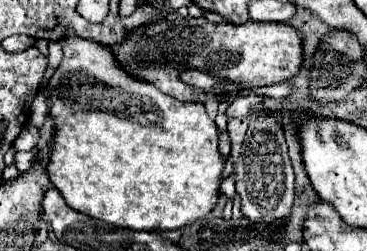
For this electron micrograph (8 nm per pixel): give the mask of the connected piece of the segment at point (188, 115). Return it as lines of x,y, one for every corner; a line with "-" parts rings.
64,37
62,39
62,49
64,49
64,59
52,79
48,81
48,91
50,91
50,115
54,121
54,137
52,137
52,147
50,147
50,163
46,167
46,173
50,177
50,183
62,193
66,203
88,217
102,219
110,225
118,227
128,227
136,231
172,231
180,229
188,223
194,223
196,219
204,219
216,205
218,201
218,189
220,189
220,175
224,169
224,161
218,153
218,129
214,121
206,115
206,109
202,103
190,103
190,101
178,101
162,91
158,91
154,85
146,81
138,81
138,77
132,77
124,67
118,63
110,47
80,39
80,37

